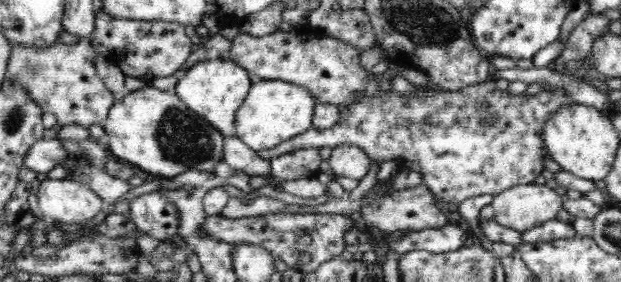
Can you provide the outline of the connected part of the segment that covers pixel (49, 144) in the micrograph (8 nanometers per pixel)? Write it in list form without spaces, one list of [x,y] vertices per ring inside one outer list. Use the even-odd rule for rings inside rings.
[[[40,139],[30,148],[23,164],[38,174],[47,174],[55,166],[70,158],[61,147],[60,139]]]

